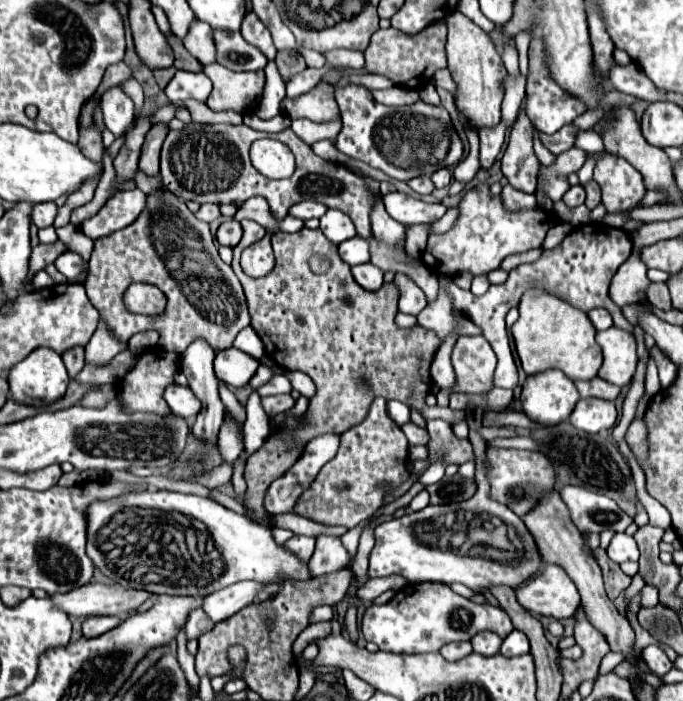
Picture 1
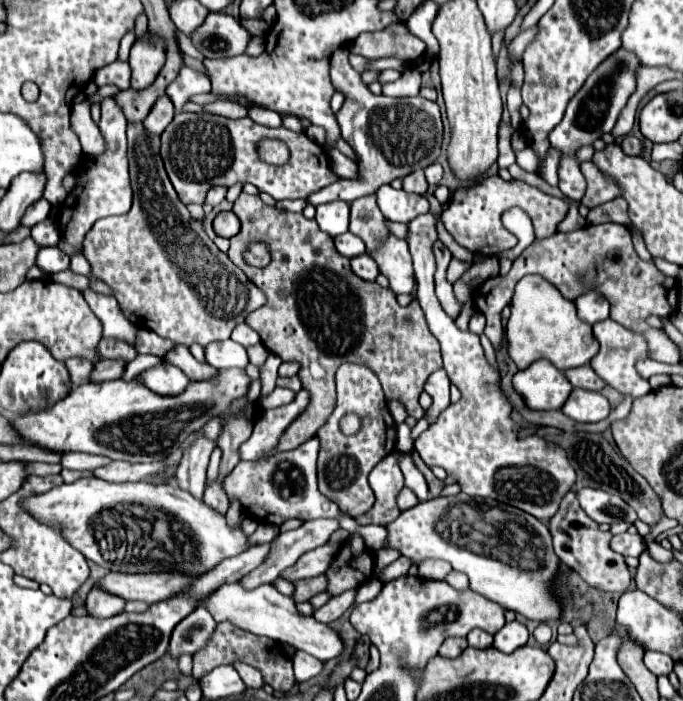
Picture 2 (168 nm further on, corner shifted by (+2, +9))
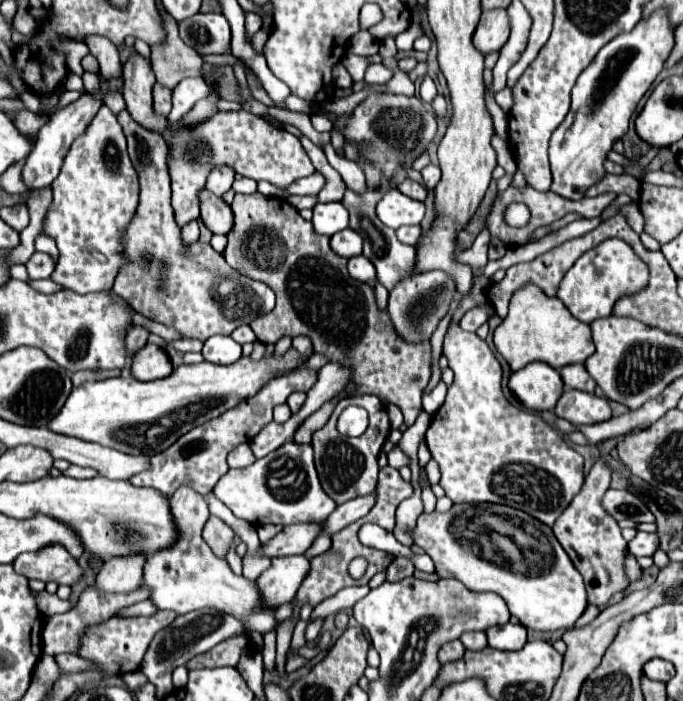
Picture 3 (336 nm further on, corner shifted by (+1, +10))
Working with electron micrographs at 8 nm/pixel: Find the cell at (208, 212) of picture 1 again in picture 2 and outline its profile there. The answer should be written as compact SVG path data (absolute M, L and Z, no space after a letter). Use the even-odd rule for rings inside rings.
M214 186L208 190L208 196L206 196L206 204L210 206L218 206L224 198L226 198L226 186Z

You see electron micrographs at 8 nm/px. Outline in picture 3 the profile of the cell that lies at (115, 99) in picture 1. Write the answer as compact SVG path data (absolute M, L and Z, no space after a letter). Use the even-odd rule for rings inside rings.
M107 105L99 109L99 113L93 117L85 133L73 141L63 161L61 173L51 187L53 187L53 205L49 207L45 227L43 227L43 233L53 237L59 249L59 267L55 267L51 279L83 295L111 289L119 267L125 263L121 255L121 243L119 243L123 229L119 227L125 227L137 209L139 185L137 185L135 169L127 155L123 129L117 121L117 115Z

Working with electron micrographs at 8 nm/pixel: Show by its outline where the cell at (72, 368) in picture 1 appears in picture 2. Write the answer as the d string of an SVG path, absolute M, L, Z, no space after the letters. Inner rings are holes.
M72 358L66 362L66 368L70 372L70 378L72 378L72 384L78 386L82 382L86 382L94 370L94 364L92 362L84 362L84 360L78 360L78 358Z

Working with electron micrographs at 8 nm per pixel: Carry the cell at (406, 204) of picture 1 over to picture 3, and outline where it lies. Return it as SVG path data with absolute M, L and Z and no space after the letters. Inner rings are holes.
M387 189L377 203L377 217L391 229L401 225L417 225L425 215L425 203L409 199L397 189Z

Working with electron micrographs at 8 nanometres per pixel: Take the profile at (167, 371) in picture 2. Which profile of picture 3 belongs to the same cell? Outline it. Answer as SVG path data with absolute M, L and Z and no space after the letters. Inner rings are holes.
M147 343L135 357L131 365L131 375L139 381L155 381L169 377L169 371L173 371L171 359L165 353L165 349Z

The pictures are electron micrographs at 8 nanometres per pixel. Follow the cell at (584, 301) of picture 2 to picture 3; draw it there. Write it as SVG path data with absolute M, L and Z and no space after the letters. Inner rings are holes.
M607 239L601 245L589 249L581 255L581 259L565 273L557 297L565 303L565 307L583 323L591 323L599 317L609 317L615 301L627 293L645 289L647 285L647 267L639 261L635 251L621 239Z

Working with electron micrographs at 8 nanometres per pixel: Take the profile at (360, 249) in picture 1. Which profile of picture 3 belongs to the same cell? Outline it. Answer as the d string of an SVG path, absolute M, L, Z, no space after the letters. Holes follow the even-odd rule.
M343 229L341 233L333 235L331 237L331 249L341 255L341 257L355 257L355 255L361 255L363 251L363 241L361 241L361 235L355 233L353 229Z

